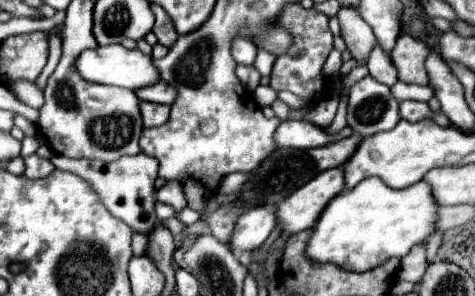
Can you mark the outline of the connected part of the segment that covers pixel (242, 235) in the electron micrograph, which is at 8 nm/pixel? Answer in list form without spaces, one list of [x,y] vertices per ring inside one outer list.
[[[275,206],[253,208],[237,220],[237,226],[229,244],[233,250],[255,250],[267,240],[267,236],[275,226],[277,226]]]

